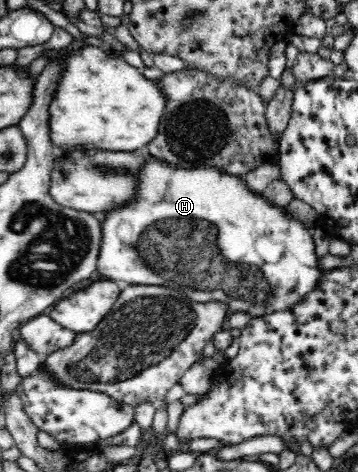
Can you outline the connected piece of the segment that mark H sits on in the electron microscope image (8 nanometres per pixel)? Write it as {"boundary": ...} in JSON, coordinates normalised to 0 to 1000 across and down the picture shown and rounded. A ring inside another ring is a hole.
{"boundary":[[[433,335],[411,341],[380,369],[385,396],[377,419],[349,436],[316,439],[296,449],[293,464],[282,470],[285,506],[268,557],[271,581],[341,604],[455,604],[497,614],[545,640],[578,642],[584,636],[603,636],[631,644],[642,661],[693,661],[704,674],[729,674],[729,669],[740,669],[751,661],[774,661],[774,657],[807,657],[891,606],[891,591],[908,585],[911,572],[891,570],[897,568],[891,551],[899,544],[880,536],[874,496],[863,492],[846,470],[818,464],[796,447],[796,441],[765,436],[737,424],[729,409],[715,411],[696,400],[690,388],[665,371],[609,356],[478,356],[472,347],[478,347],[472,341]]]}

